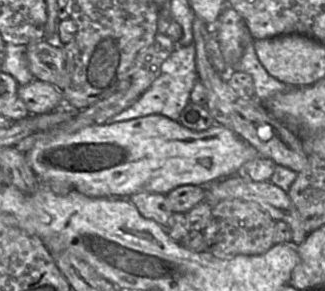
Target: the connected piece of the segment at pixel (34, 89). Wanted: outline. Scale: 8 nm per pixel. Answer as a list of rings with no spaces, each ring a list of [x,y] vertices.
[[[38,79],[18,86],[17,96],[24,102],[31,115],[50,113],[63,103],[63,94],[59,89]]]

